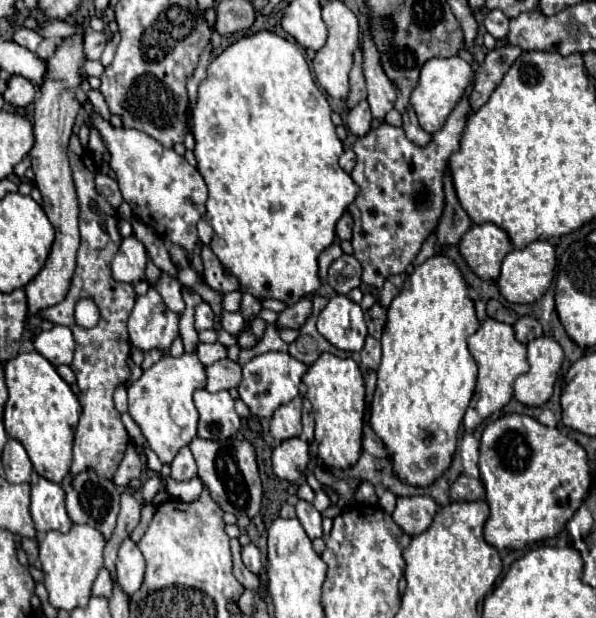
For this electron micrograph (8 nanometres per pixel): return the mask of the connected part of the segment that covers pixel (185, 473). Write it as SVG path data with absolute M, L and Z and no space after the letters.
M182 447L170 467L172 467L172 477L178 481L188 481L196 477L196 461L192 457L190 447Z

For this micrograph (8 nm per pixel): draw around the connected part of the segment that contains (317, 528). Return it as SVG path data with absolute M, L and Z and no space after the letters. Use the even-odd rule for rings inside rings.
M298 501L296 515L298 515L298 519L300 519L300 523L302 523L302 527L310 539L322 537L322 515L314 509L312 503Z

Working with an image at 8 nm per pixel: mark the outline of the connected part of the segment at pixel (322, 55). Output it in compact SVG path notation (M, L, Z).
M332 1L322 7L322 19L328 27L328 43L324 49L316 53L316 59L312 61L314 73L318 79L318 85L334 99L346 99L350 93L348 87L348 73L352 69L352 53L360 47L360 25L356 15L342 3L342 1Z

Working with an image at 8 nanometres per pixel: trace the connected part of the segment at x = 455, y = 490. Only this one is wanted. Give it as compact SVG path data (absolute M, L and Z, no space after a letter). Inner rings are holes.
M464 473L452 483L450 493L452 493L452 501L478 501L478 499L484 499L486 495L482 481L472 479Z

